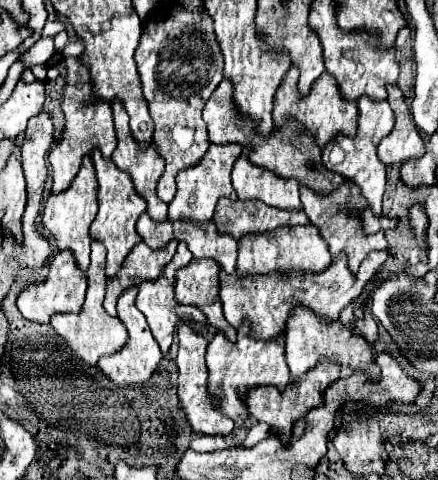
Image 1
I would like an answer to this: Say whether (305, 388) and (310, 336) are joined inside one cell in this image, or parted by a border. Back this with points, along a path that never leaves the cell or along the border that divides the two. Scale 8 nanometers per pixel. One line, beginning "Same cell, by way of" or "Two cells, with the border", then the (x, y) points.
Two cells, with the border (290, 379), (293, 379), (295, 382), (301, 379), (308, 371), (312, 371), (322, 358), (337, 359), (343, 373)

